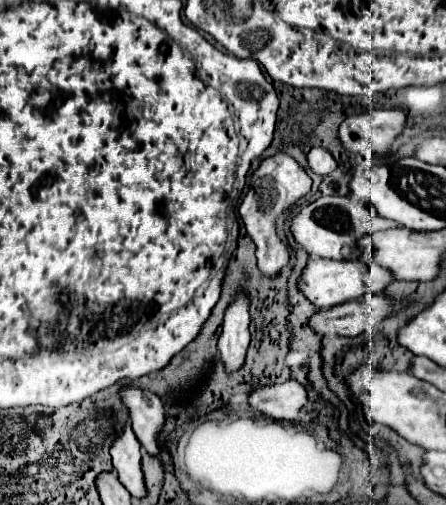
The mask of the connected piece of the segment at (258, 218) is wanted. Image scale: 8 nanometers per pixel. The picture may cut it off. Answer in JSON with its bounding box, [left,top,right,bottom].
[238,153,312,277]

